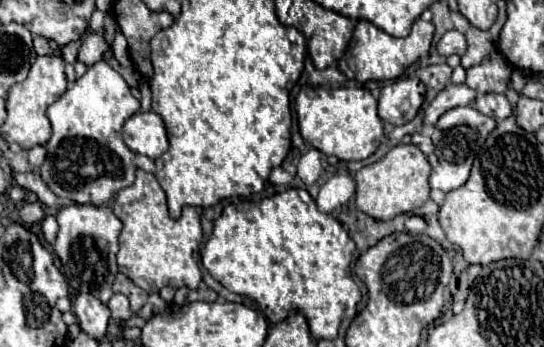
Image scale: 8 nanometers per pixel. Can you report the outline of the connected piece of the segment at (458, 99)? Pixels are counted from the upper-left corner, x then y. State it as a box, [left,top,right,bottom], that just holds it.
[423,84,477,126]

